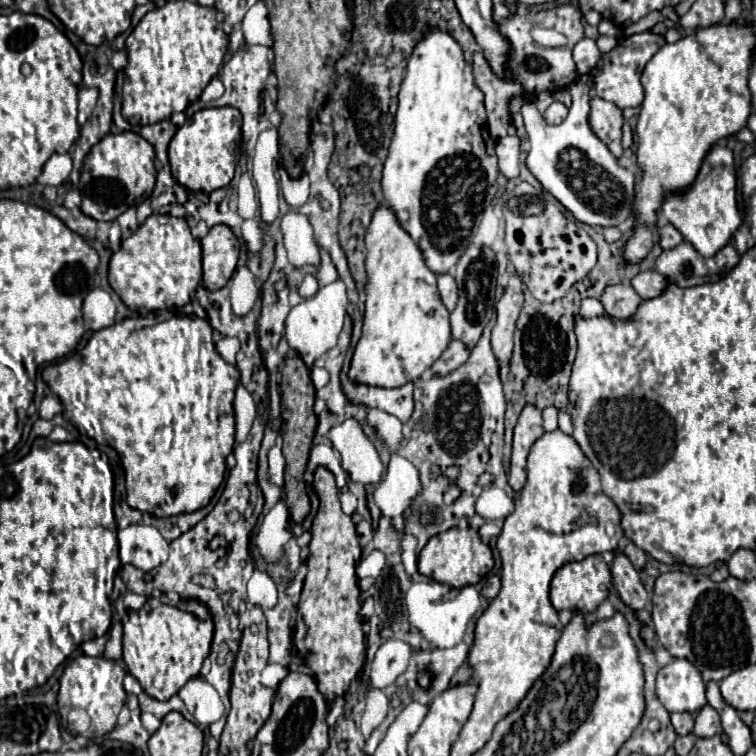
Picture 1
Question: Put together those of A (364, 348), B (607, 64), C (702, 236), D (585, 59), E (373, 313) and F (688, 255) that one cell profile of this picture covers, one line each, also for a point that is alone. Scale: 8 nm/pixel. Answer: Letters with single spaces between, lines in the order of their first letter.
A E
B
C
D
F

